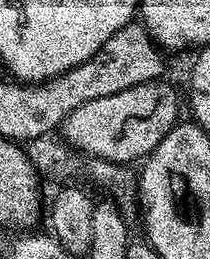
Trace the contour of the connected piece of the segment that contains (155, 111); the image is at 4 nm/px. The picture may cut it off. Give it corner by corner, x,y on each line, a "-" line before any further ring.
166,82
132,85
132,89
112,93
112,97
96,97
96,101
80,105
80,109
72,109
60,128
61,138
75,152
83,151
95,160
123,165
145,160
180,119
178,95
173,85

